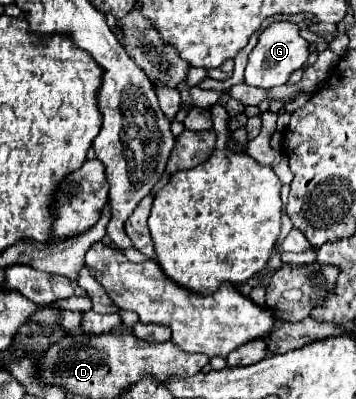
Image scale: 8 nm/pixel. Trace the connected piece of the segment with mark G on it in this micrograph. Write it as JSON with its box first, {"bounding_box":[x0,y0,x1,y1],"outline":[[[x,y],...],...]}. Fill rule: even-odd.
{"bounding_box":[245,23,309,89],"outline":[[[273,23],[271,27],[267,27],[261,37],[257,47],[251,51],[247,67],[245,67],[245,83],[253,85],[253,87],[261,87],[261,89],[271,89],[277,85],[287,83],[289,75],[303,67],[305,61],[309,57],[309,43],[299,35],[299,27],[295,23]]]}

